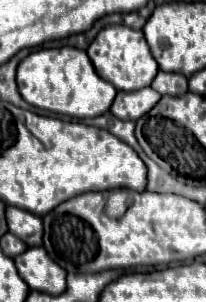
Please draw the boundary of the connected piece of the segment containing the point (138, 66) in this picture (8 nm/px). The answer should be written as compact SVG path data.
M126 25L104 27L86 51L88 51L88 57L90 57L96 73L102 79L106 79L108 83L112 83L118 91L138 91L142 87L148 87L158 73L158 63L150 53L144 33L130 29Z

